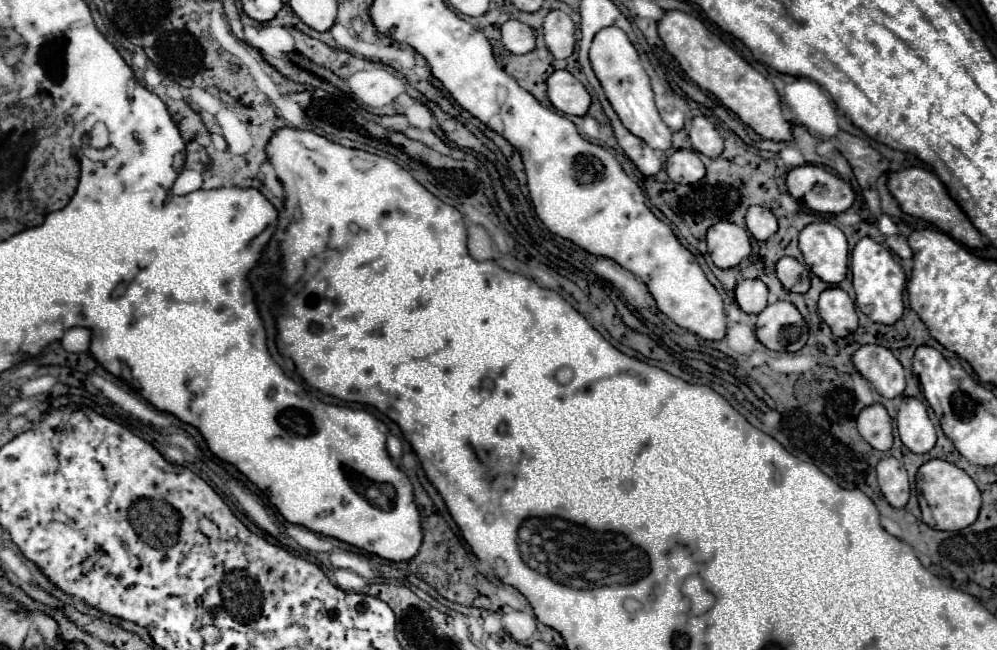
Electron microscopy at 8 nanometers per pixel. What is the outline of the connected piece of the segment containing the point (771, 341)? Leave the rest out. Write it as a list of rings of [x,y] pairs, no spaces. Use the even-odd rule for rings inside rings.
[[[789,301],[767,305],[757,317],[757,339],[767,349],[795,353],[807,343],[807,323]]]

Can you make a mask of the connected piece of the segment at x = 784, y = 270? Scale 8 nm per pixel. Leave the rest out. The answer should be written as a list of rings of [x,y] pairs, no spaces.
[[[781,257],[775,267],[777,279],[787,291],[805,293],[809,289],[809,271],[803,263],[799,263],[793,257]]]

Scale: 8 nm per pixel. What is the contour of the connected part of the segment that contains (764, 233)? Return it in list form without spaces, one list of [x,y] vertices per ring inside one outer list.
[[[751,205],[747,209],[745,223],[747,223],[749,233],[757,241],[765,241],[767,237],[771,237],[777,231],[777,219],[775,219],[775,215],[769,209],[761,207],[761,205]]]

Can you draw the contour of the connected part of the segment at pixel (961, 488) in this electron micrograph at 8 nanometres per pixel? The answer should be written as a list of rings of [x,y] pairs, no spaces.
[[[931,459],[923,463],[917,471],[917,499],[923,513],[923,521],[939,531],[959,531],[969,527],[981,509],[981,491],[977,489],[975,481],[943,459]]]

